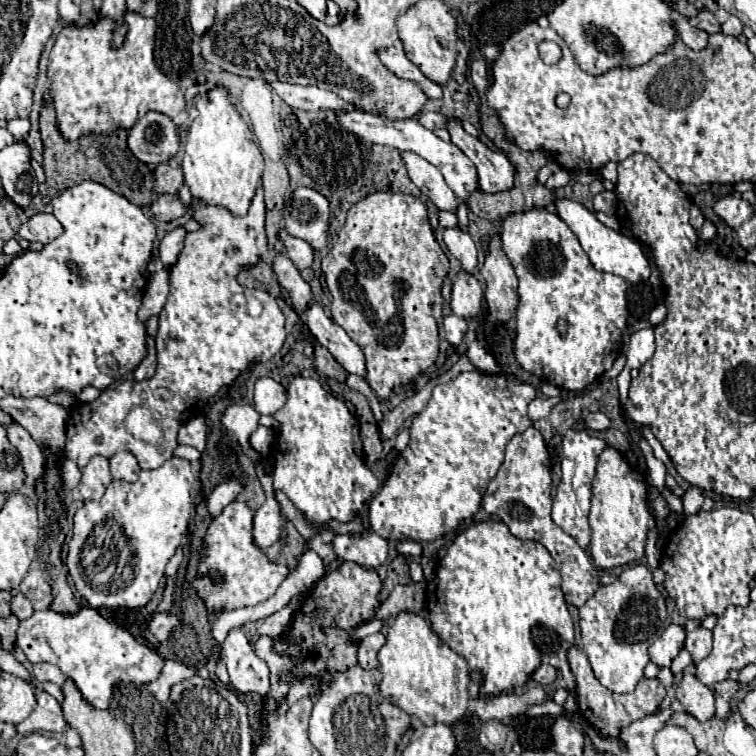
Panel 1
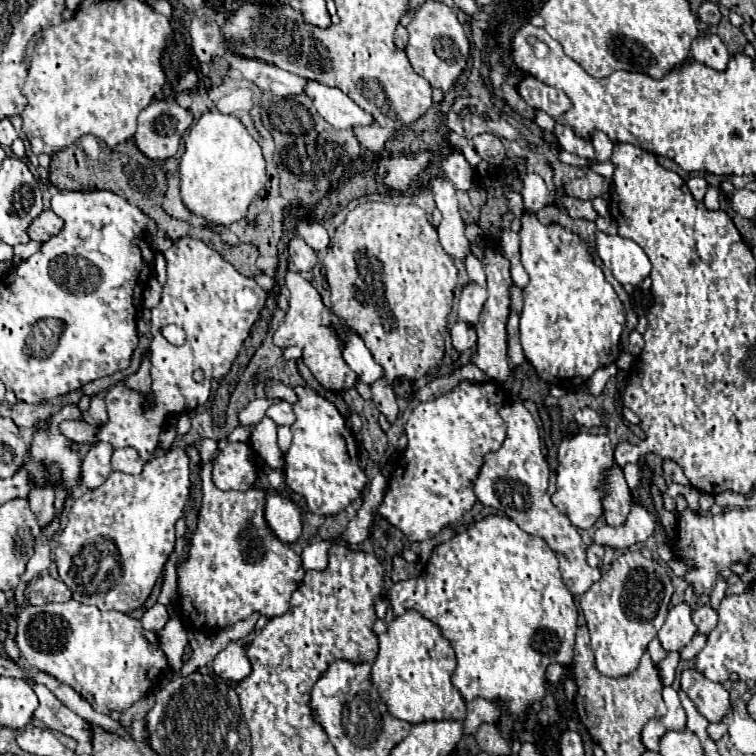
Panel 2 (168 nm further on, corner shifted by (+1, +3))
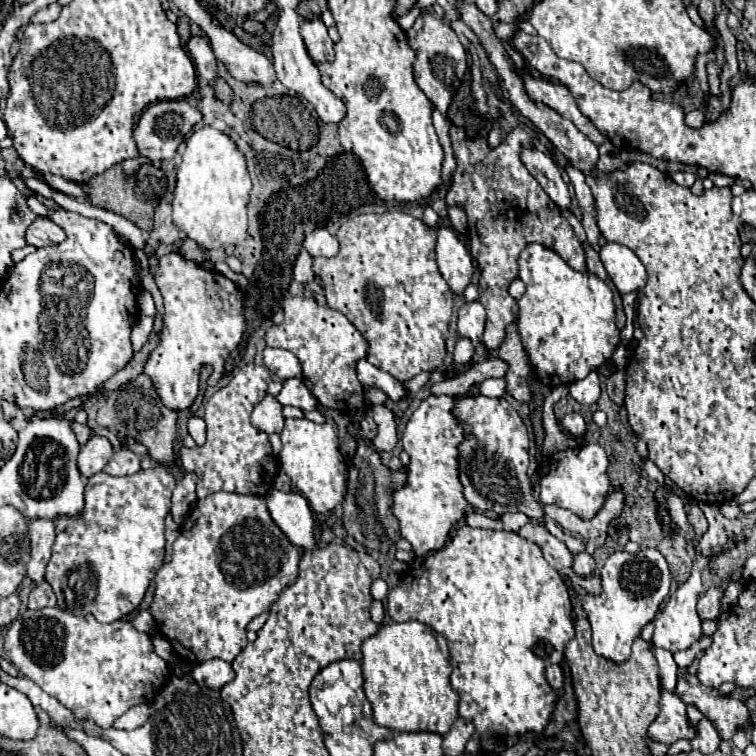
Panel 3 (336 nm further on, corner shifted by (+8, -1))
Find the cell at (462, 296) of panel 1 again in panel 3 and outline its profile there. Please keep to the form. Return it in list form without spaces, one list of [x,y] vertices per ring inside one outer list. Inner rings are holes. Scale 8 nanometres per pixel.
[[[481,302],[465,304],[459,310],[457,330],[463,338],[473,340],[475,344],[481,342],[481,336],[483,336],[483,330],[485,330],[485,308],[481,306]]]

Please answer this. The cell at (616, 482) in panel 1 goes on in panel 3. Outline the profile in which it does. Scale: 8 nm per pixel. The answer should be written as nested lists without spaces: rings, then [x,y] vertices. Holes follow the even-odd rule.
[[[581,552],[581,554],[577,554],[577,556],[573,558],[573,570],[575,570],[577,576],[587,578],[587,576],[591,576],[593,570],[595,570],[595,560],[593,560],[589,554]]]

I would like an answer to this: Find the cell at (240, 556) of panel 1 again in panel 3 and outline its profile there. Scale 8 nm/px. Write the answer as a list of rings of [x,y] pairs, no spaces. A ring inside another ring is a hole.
[[[215,492],[203,500],[197,500],[195,508],[181,524],[181,534],[173,544],[171,560],[163,564],[155,576],[157,588],[149,610],[157,622],[157,628],[179,656],[191,660],[193,664],[211,658],[233,662],[233,658],[247,644],[247,624],[277,602],[287,580],[291,580],[291,584],[297,580],[297,564],[299,550],[271,520],[265,498],[253,494],[241,496],[231,492]]]

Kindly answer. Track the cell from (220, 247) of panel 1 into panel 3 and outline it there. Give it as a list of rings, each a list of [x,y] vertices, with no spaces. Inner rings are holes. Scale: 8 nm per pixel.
[[[177,252],[159,258],[155,282],[163,294],[165,320],[161,342],[153,350],[143,372],[151,376],[167,408],[187,410],[199,392],[201,368],[205,364],[213,366],[211,386],[215,386],[225,372],[227,356],[241,342],[245,330],[243,294],[229,278],[205,270],[197,262],[187,260]]]

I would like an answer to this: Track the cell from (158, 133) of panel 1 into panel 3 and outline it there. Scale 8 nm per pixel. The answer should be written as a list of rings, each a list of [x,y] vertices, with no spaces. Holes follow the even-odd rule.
[[[183,98],[183,100],[163,100],[163,102],[155,102],[151,104],[139,118],[137,128],[135,128],[135,142],[137,142],[137,150],[141,156],[149,158],[151,162],[155,160],[171,160],[179,148],[179,144],[185,140],[187,132],[201,122],[201,112],[197,110],[197,106]]]

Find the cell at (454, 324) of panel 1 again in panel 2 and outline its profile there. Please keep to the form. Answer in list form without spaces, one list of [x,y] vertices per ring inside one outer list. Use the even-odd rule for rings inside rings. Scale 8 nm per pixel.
[[[456,322],[452,328],[450,328],[450,336],[452,336],[452,344],[458,352],[462,350],[468,350],[468,348],[474,348],[476,346],[476,332],[470,324],[466,322]]]

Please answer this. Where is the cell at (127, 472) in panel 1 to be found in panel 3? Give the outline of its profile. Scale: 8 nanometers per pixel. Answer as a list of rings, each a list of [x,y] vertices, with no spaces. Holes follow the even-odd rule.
[[[121,448],[113,454],[113,458],[107,462],[107,466],[103,470],[111,476],[127,476],[127,474],[139,472],[141,470],[139,464],[141,464],[141,460],[139,460],[137,454],[133,454],[131,450]]]

